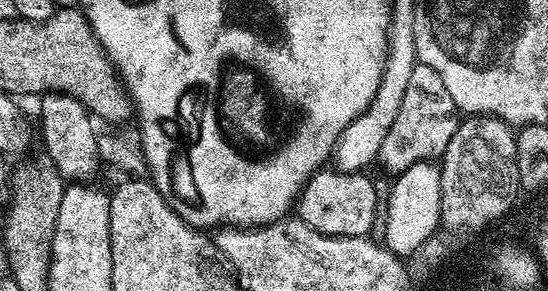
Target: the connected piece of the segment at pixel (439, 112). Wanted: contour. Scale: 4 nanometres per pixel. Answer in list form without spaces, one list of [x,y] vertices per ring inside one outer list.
[[[418,62],[415,70],[411,70],[411,79],[403,94],[403,103],[399,106],[399,115],[395,117],[391,130],[387,130],[387,138],[383,138],[379,164],[386,168],[386,173],[396,174],[411,170],[415,162],[436,161],[447,150],[458,123],[459,109],[447,86],[443,86],[443,78],[439,78],[431,66]]]

